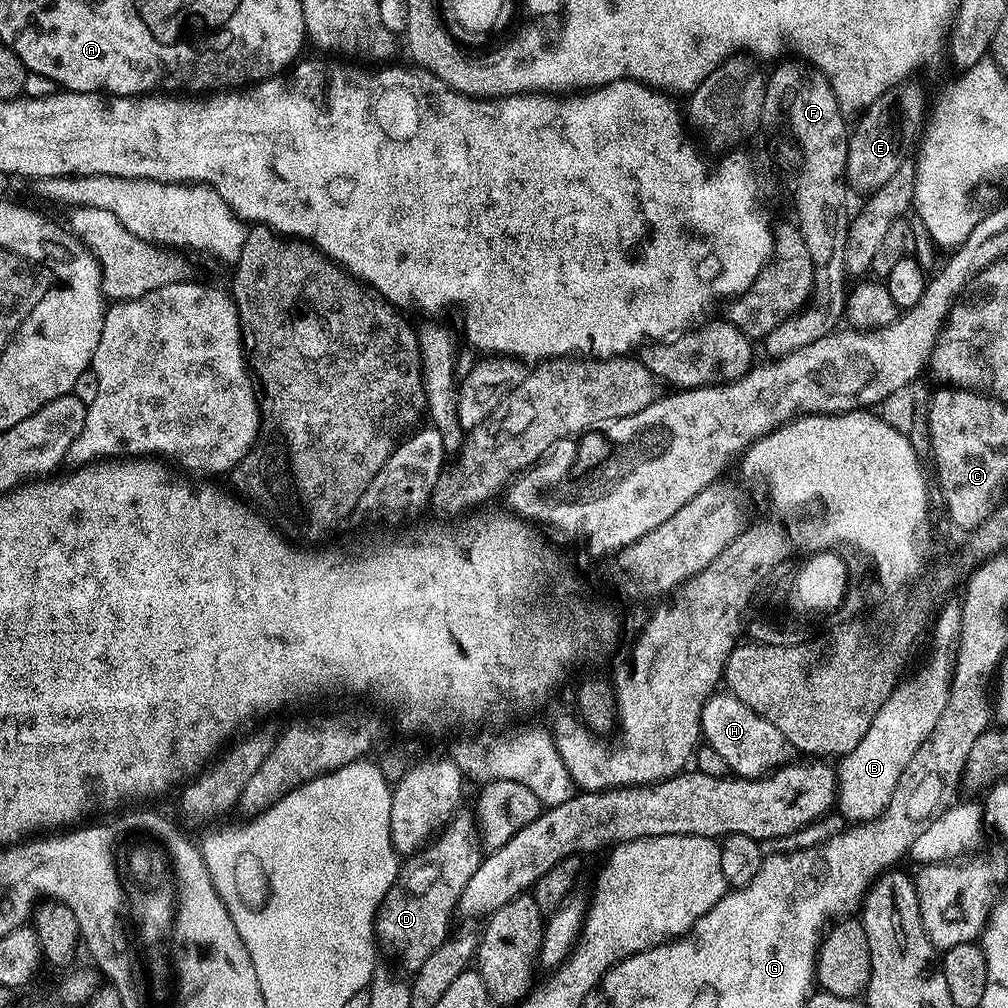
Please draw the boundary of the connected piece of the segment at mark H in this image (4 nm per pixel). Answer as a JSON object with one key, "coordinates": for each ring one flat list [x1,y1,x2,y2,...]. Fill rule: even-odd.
{"coordinates":[[713,694,704,703,704,709,700,715,700,730,706,744,712,747,720,755,719,763,728,767,729,773,746,780,759,780,761,776,767,776,769,772,783,768,789,763,794,749,791,744,782,738,782,732,754,710,731,694]]}

